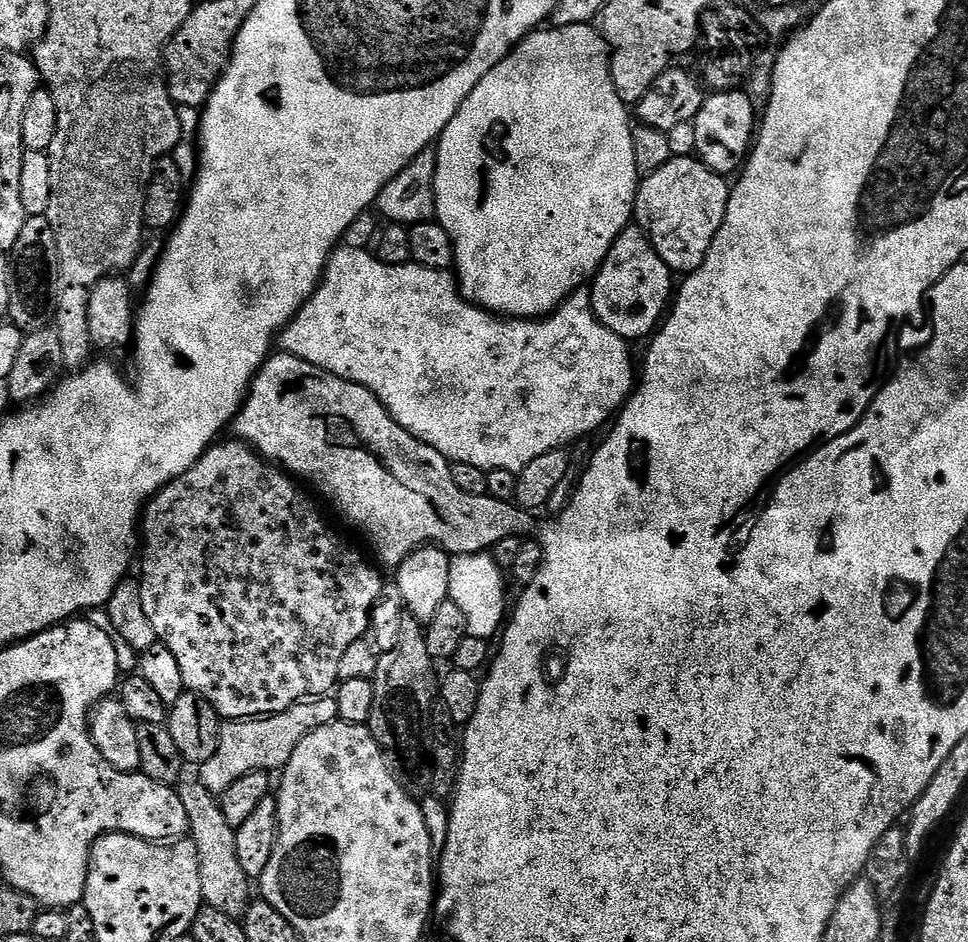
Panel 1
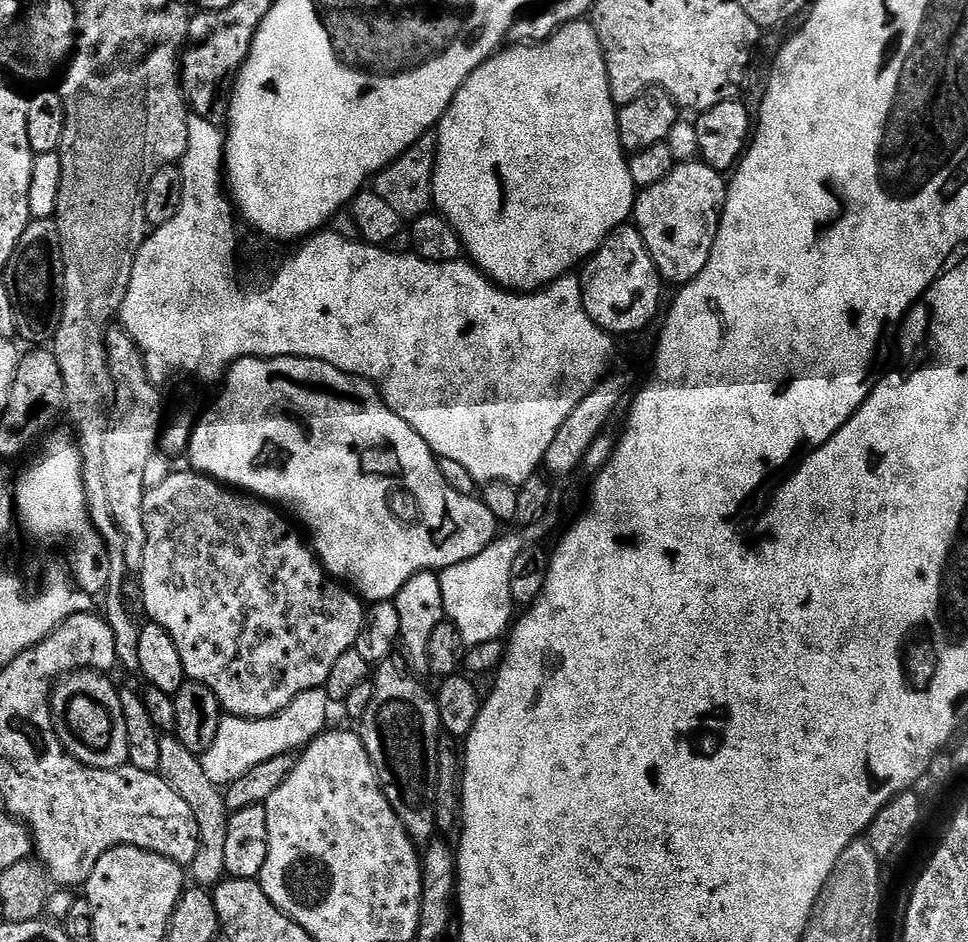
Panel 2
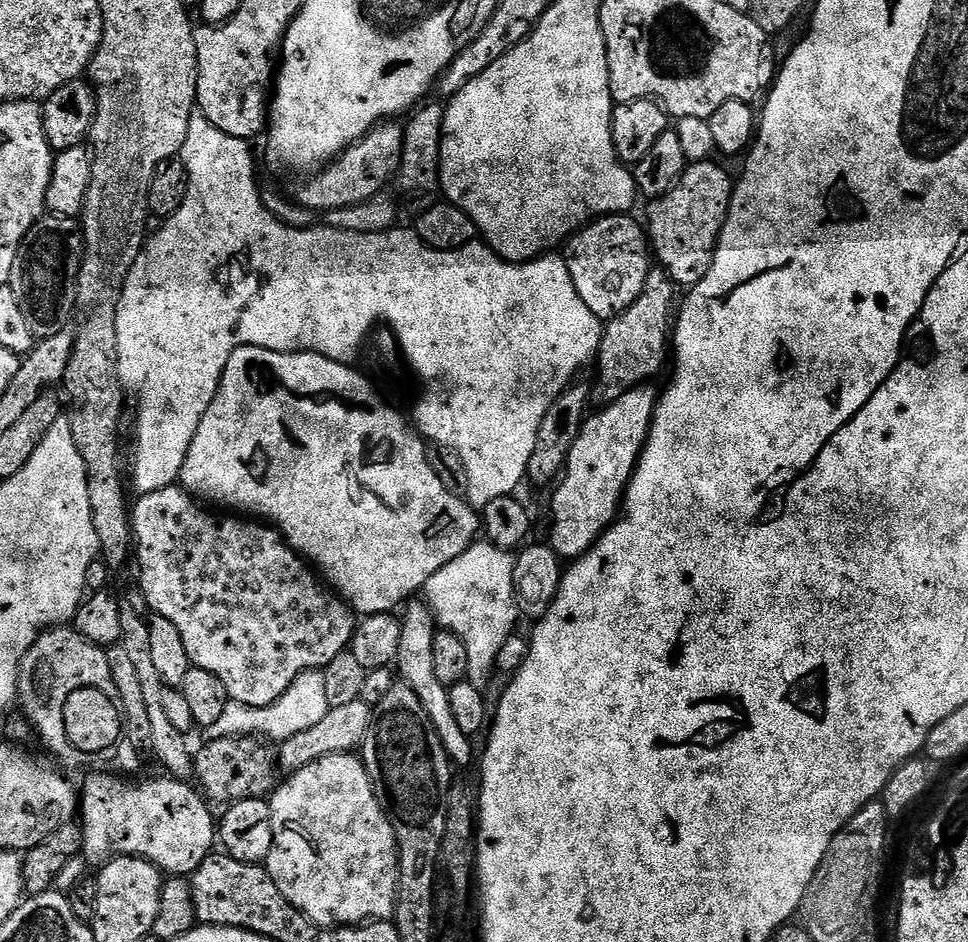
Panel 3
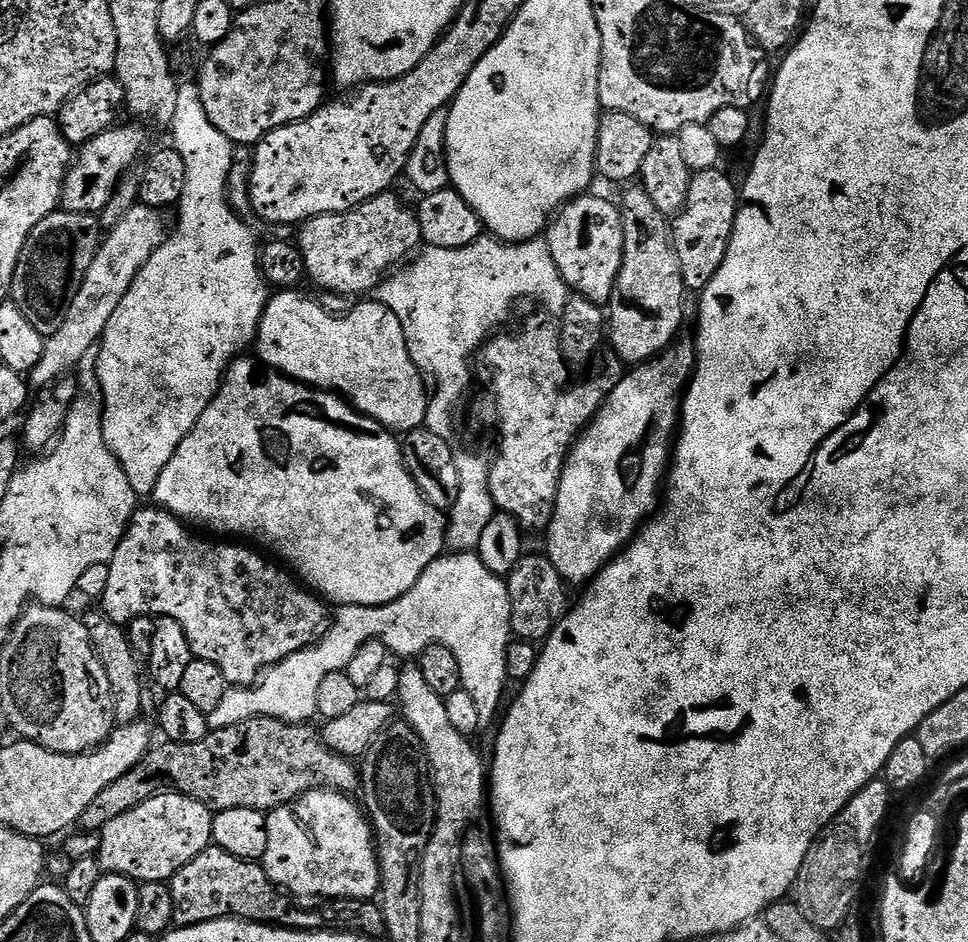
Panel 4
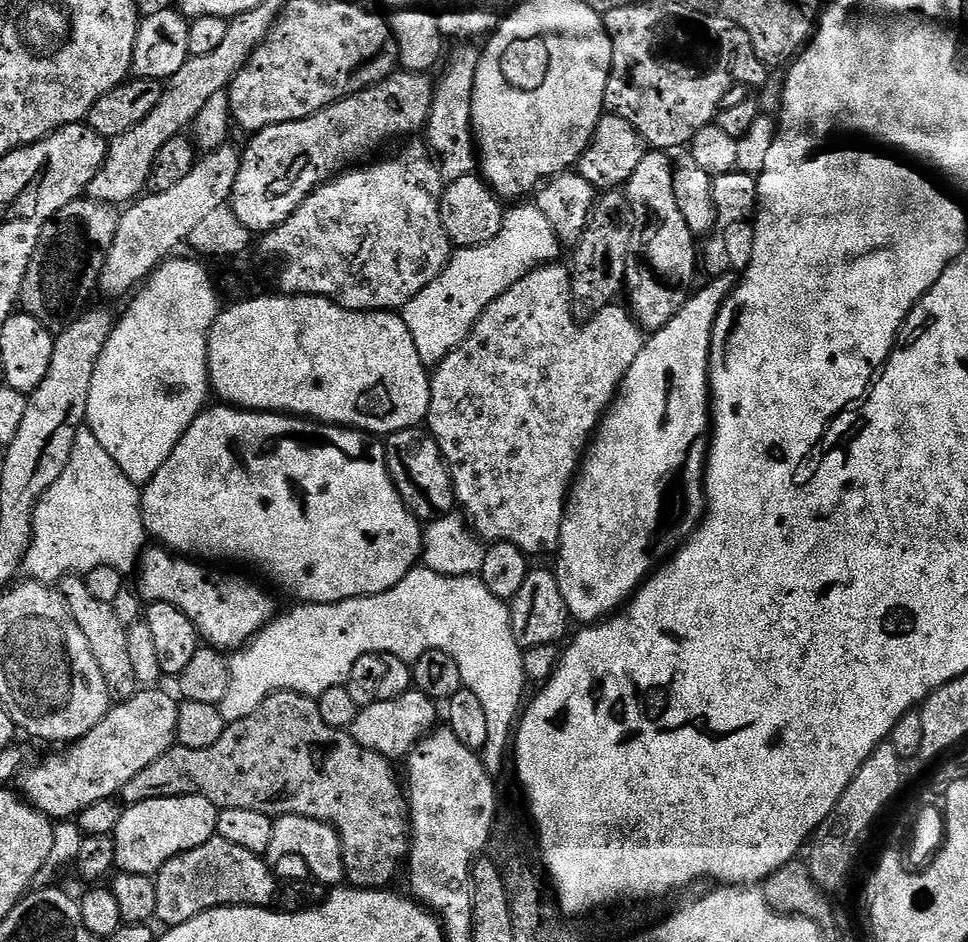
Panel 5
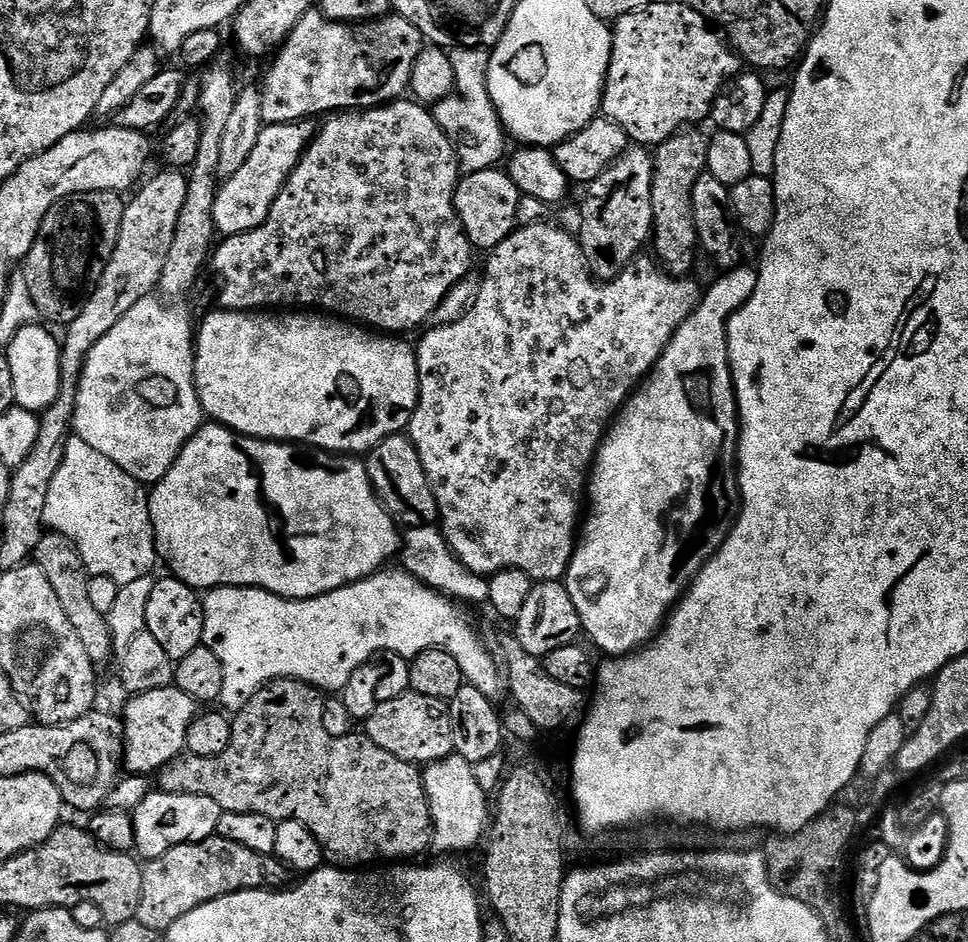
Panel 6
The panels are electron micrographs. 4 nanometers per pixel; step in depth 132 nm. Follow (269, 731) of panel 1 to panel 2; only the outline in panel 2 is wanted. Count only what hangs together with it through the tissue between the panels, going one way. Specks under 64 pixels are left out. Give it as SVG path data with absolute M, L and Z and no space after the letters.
M324 688L306 690L306 694L298 694L284 712L265 720L247 720L241 716L225 715L218 726L218 738L214 738L214 746L206 750L200 757L202 770L206 770L206 778L217 786L233 784L246 770L254 770L261 762L270 762L270 758L278 758L285 754L294 754L308 747L309 742L329 727L328 707L330 701Z

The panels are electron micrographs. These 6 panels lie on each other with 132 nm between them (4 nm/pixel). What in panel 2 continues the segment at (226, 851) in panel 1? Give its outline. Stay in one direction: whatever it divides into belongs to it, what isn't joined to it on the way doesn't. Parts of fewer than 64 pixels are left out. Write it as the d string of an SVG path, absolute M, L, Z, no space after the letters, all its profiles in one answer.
M164 734L160 737L160 771L162 777L171 788L178 793L194 810L194 818L198 822L200 845L198 854L194 854L194 862L190 865L190 876L197 885L209 890L216 887L226 876L226 826L230 815L224 793L210 778L206 778L206 770L202 770L200 757L194 755L175 735Z

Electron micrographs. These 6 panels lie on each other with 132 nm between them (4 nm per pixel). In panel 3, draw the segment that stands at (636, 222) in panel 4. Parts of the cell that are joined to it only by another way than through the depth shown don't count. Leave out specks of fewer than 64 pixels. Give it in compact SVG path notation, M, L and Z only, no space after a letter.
M663 270L649 271L644 292L620 316L607 321L603 325L600 338L600 350L594 361L594 368L600 371L600 385L596 388L596 396L601 405L613 404L624 392L641 387L647 376L656 376L664 368L664 359L670 356L670 325L674 320L674 304L672 308L672 291L674 285Z

